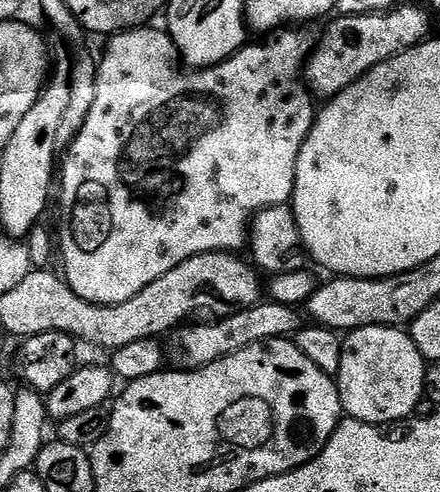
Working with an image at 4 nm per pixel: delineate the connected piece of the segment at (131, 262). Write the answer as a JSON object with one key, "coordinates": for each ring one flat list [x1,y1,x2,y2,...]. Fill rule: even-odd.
{"coordinates":[[145,25,143,27,135,27,132,31,119,31,117,35,111,36,107,40,108,43,104,47,104,56,101,54,98,59,98,97,94,97,94,109,90,109,90,117,86,117,86,125,82,125,82,129,78,133,76,140,66,148,65,157,58,167,58,199,60,195,60,235,58,231,58,255,64,258,63,278,70,285,70,289,74,289,74,293,78,293,80,299,85,299,91,303,121,303,122,301,130,301,130,297,134,297,138,293,142,293,142,289,146,289,146,285,150,285,154,281,158,281,158,277,162,277,162,273,170,273,170,269,174,269,174,265,182,265,182,261,186,261,195,255,202,253,210,253,211,251,227,251,229,253,240,253,245,250,246,244,250,239,250,228,253,219,265,211,268,207,283,207,291,200,294,189,296,188,296,170,298,169,298,157,302,153,302,145,306,141,306,137,312,132,312,126,316,124,318,114,318,103,314,98,309,84,305,82,302,76,306,71,306,64,309,55,314,50,314,39,307,35,304,29,281,29,268,39,265,43,249,42,240,48,236,54,230,56,226,61,222,61,213,67,202,67,199,69,184,69,180,72,176,68,176,63,180,59,178,49,174,45,174,41,168,36,167,30,160,31,156,25]]}

